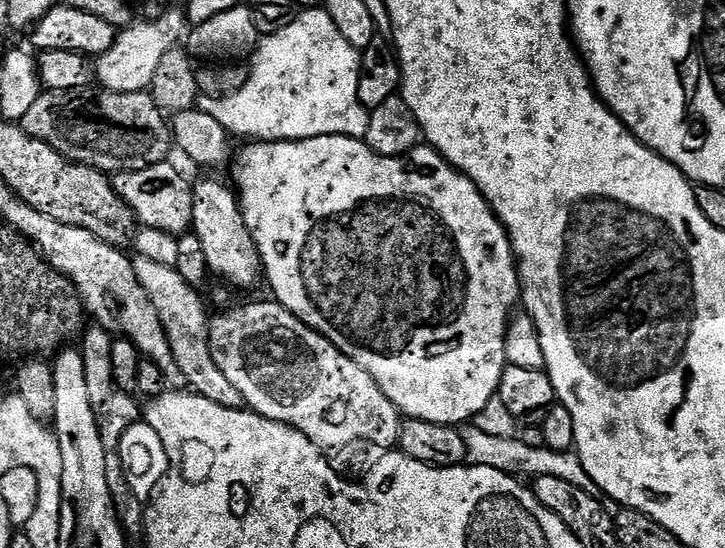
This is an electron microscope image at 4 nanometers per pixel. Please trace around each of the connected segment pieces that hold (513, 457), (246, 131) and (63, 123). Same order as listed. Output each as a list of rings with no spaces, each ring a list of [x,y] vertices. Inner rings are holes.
[[[469,425],[462,430],[463,442],[466,444],[466,462],[472,465],[490,466],[491,469],[501,470],[502,473],[513,475],[517,478],[554,477],[561,478],[562,481],[570,482],[571,485],[578,486],[584,493],[590,493],[596,500],[602,500],[603,506],[612,519],[616,519],[621,513],[622,506],[616,500],[603,495],[589,475],[586,474],[581,460],[577,458],[573,451],[554,451],[547,447],[532,448],[518,438],[496,438],[478,430],[476,426]]]
[[[323,7],[306,8],[297,11],[294,22],[286,26],[286,30],[278,30],[274,34],[263,37],[255,48],[255,52],[250,57],[250,67],[248,68],[248,80],[236,92],[229,92],[222,96],[212,96],[212,104],[204,104],[203,112],[210,114],[210,118],[216,119],[223,128],[233,137],[249,136],[252,142],[279,142],[281,140],[305,140],[306,138],[318,138],[319,136],[355,136],[363,138],[368,129],[369,109],[362,106],[358,98],[358,78],[360,77],[360,53],[361,49],[350,46],[346,38],[334,26],[330,14]]]
[[[44,90],[18,123],[26,134],[46,142],[72,163],[85,164],[105,174],[146,170],[146,166],[165,163],[168,151],[174,148],[169,121],[148,90]]]

